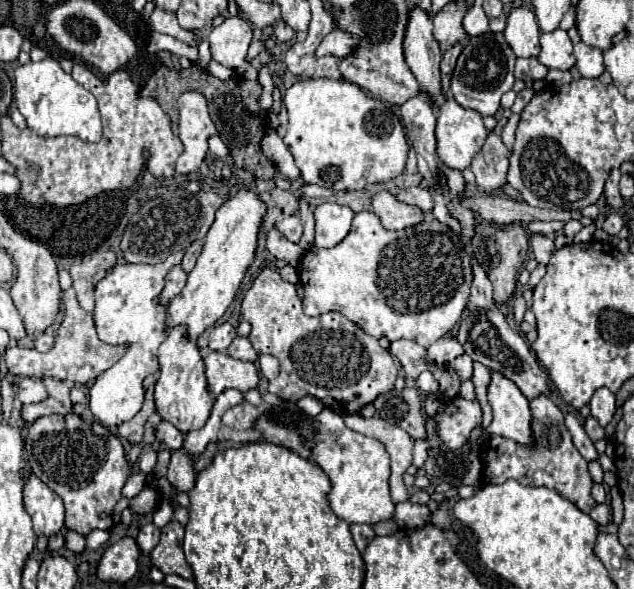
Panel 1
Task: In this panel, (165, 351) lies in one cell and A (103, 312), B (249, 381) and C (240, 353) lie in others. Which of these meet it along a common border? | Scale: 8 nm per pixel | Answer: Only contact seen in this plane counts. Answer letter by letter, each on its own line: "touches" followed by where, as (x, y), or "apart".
A: touches (157, 351)
B: touches (206, 376)
C: apart

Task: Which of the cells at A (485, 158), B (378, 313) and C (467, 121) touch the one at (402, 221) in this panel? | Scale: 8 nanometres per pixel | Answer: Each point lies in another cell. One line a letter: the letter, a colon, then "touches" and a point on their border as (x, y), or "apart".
A: apart
B: touches (395, 229)
C: apart

